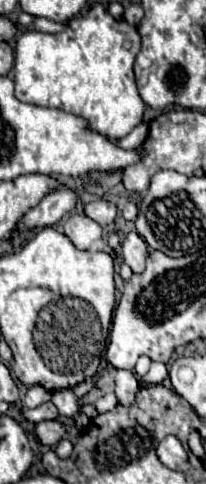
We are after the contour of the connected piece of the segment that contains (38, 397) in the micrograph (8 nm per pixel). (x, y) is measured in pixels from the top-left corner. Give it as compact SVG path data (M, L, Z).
M35 385L35 387L31 387L27 393L25 393L25 407L29 407L29 409L35 409L35 407L39 407L41 403L45 403L45 401L49 401L51 399L51 393L47 393L47 389L43 389L43 387L39 387L39 385Z

